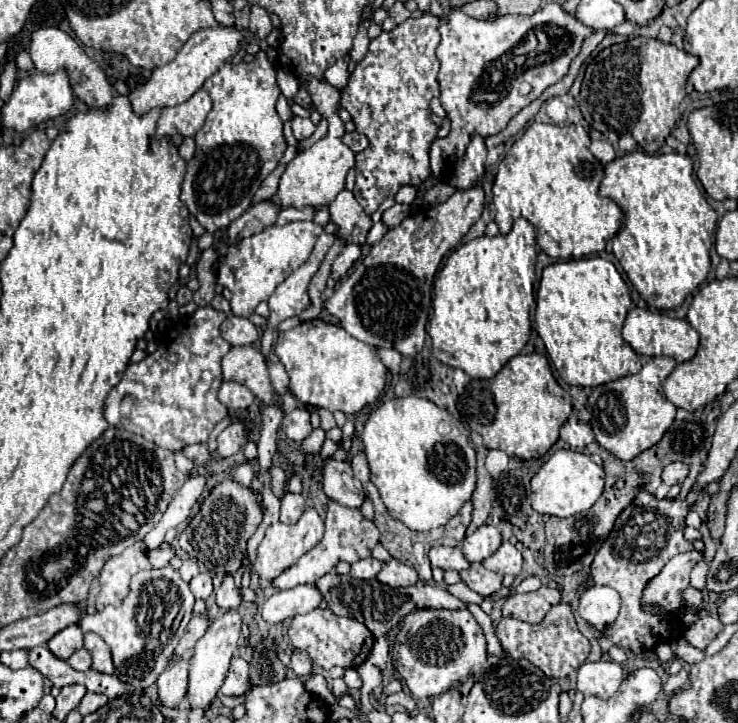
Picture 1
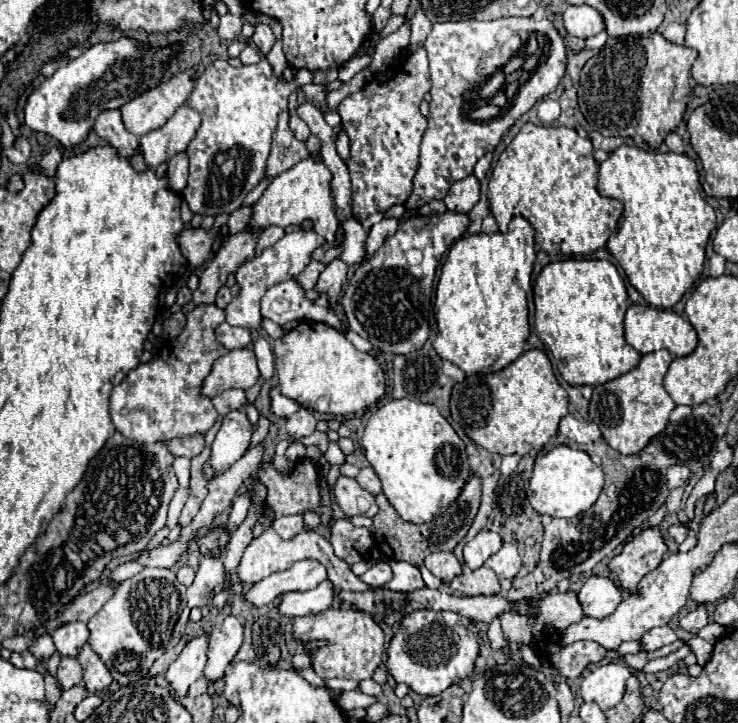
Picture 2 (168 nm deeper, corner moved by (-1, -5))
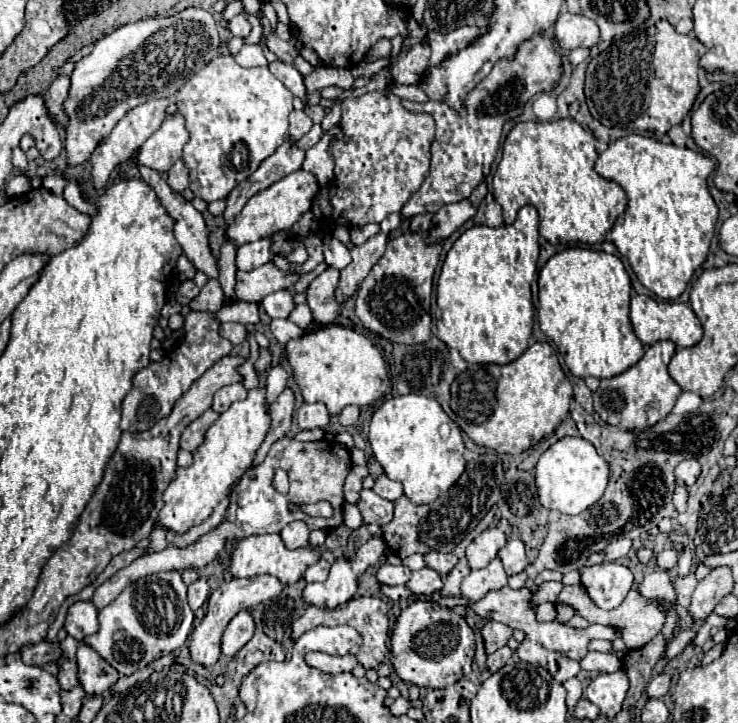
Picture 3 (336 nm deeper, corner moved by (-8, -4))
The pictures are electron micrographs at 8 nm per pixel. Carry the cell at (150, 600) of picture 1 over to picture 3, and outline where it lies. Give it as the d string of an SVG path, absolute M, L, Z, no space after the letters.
M158 572L136 580L120 592L120 596L98 612L100 630L86 636L82 642L90 644L110 666L120 674L134 674L146 668L152 660L170 654L184 646L190 630L194 612L186 602L186 584L180 572Z

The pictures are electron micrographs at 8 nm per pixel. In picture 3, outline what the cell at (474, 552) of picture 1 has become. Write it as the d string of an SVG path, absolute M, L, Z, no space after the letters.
M486 528L482 534L478 534L466 548L468 566L472 570L486 568L492 558L496 558L498 550L506 544L506 536L498 528Z

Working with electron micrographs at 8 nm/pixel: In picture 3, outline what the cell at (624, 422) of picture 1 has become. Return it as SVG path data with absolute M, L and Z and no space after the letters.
M672 340L656 342L646 348L644 356L632 368L602 380L600 388L594 392L594 410L600 414L600 418L610 426L636 432L666 418L682 392L682 388L668 374L668 362L674 352L676 344Z

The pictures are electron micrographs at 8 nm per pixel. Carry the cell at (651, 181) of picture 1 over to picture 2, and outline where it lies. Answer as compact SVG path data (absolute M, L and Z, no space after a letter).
M619 147L607 161L599 163L597 191L603 197L611 197L623 203L623 221L619 229L609 237L607 249L617 263L621 263L629 283L643 295L643 299L657 309L671 309L693 287L703 273L705 247L711 231L715 229L715 211L701 197L699 173L693 159L677 153L651 153L637 147Z

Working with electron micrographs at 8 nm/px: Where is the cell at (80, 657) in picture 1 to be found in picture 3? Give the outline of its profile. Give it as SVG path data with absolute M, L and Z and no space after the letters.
M64 660L60 664L60 672L58 672L58 682L62 690L70 690L78 686L78 668L74 660Z

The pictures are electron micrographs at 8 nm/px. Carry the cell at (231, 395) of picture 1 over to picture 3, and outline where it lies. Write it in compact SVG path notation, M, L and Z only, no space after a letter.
M228 384L222 386L216 394L214 394L214 402L212 402L212 410L214 412L224 412L232 402L244 400L246 398L246 388L242 384Z

